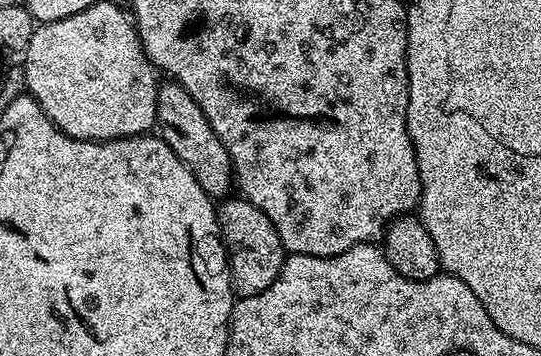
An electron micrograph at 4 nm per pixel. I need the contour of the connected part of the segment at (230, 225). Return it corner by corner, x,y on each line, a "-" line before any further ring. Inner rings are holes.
229,197
217,207
217,222
221,224
221,238
229,256
229,281
233,285
234,296
246,299
255,293
263,293
285,263
287,252
279,241
279,233
263,209
255,209
251,201
244,197

